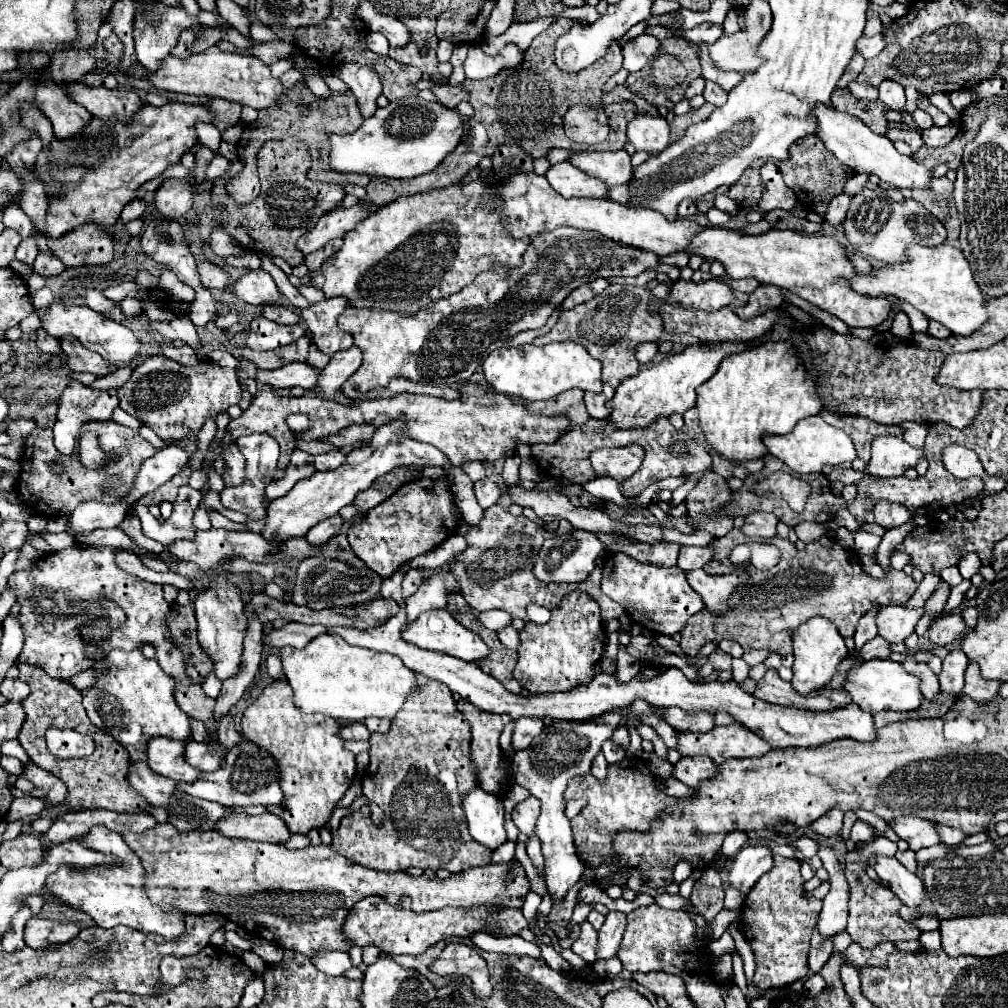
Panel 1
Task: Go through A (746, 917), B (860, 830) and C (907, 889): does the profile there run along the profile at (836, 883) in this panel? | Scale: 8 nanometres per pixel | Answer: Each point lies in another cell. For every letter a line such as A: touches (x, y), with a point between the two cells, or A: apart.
A: touches (820, 912)
B: apart
C: apart

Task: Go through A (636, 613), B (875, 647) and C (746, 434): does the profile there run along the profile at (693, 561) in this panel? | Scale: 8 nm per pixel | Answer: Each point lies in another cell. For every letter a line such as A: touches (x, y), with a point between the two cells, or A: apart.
A: touches (680, 569)
B: apart
C: apart

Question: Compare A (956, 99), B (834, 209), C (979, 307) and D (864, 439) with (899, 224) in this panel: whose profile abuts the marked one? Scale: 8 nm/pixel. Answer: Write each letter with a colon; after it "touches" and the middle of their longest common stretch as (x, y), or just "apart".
A: apart
B: touches (847, 210)
C: touches (908, 254)
D: apart

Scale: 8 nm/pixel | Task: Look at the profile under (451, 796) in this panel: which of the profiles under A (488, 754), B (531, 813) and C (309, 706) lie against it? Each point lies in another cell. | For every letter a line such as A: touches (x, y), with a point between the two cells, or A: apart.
A: touches (470, 741)
B: apart
C: touches (407, 697)

